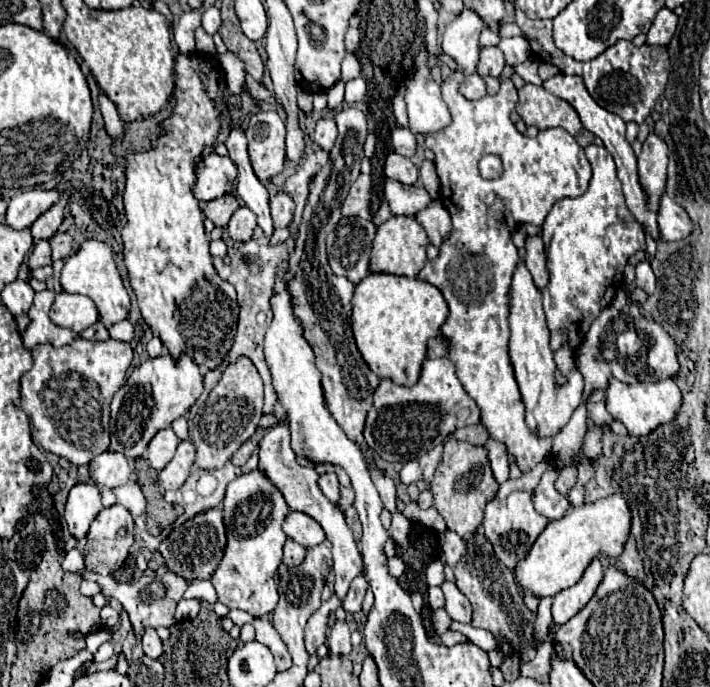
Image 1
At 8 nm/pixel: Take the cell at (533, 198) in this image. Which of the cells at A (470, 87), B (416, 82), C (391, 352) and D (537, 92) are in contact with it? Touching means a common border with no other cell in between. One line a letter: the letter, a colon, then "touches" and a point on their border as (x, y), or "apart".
A: touches (465, 96)
B: touches (447, 109)
C: touches (443, 299)
D: touches (568, 132)

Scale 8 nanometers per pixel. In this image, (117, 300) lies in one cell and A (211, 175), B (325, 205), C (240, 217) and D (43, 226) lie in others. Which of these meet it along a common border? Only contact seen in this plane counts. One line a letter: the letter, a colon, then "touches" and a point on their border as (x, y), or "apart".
A: apart
B: apart
C: apart
D: apart

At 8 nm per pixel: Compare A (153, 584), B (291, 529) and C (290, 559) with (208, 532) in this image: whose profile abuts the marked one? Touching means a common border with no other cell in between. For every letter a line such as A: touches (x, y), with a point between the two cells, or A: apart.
A: touches (179, 575)
B: apart
C: apart

